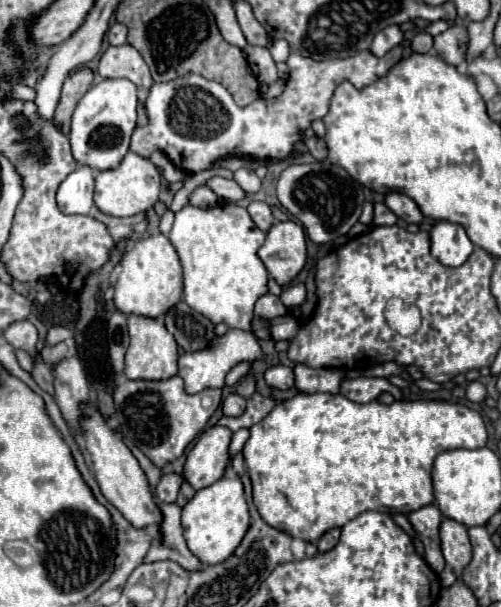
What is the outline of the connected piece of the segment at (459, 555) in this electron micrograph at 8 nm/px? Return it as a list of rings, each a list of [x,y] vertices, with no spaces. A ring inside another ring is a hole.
[[[444,517],[440,527],[440,541],[446,559],[446,567],[440,573],[440,583],[442,587],[450,587],[462,575],[462,569],[472,559],[472,547],[466,533],[466,525]]]

